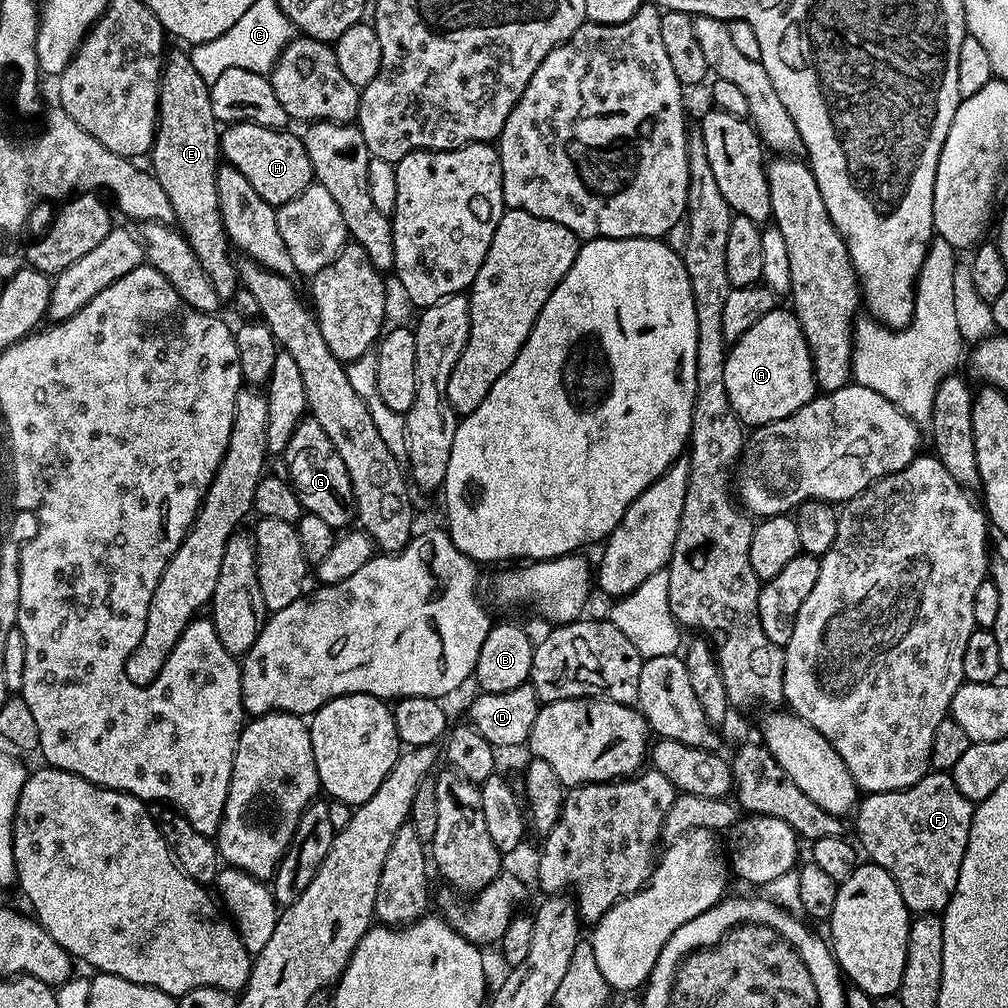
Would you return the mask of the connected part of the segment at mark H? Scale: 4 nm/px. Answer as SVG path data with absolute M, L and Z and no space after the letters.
M250 122L229 124L220 133L220 156L233 168L242 170L242 174L250 178L250 186L273 206L290 202L290 198L302 194L314 180L304 141L292 130L267 128Z

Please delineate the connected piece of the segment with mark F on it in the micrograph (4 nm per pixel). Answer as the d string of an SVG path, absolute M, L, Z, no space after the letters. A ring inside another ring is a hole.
M932 770L909 788L900 788L897 792L867 793L854 809L855 839L863 855L865 852L871 863L877 864L890 874L890 878L894 878L909 913L940 914L948 907L952 891L958 886L958 870L962 870L973 811L973 801L966 799L958 790L951 774L944 770Z

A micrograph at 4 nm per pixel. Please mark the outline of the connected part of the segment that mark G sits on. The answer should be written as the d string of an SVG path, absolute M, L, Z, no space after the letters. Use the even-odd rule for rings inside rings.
M311 414L305 415L298 422L294 434L290 434L282 459L288 463L287 479L307 515L322 518L322 522L330 522L330 526L337 530L344 530L348 523L353 523L356 505L352 503L352 483L346 462L342 462L334 442L330 442L330 434L322 430L322 425Z

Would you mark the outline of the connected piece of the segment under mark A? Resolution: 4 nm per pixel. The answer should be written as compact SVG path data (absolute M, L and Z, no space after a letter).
M784 306L776 307L766 318L758 318L758 322L731 345L728 361L724 363L724 389L734 414L744 426L778 422L817 395L812 355L795 312Z

